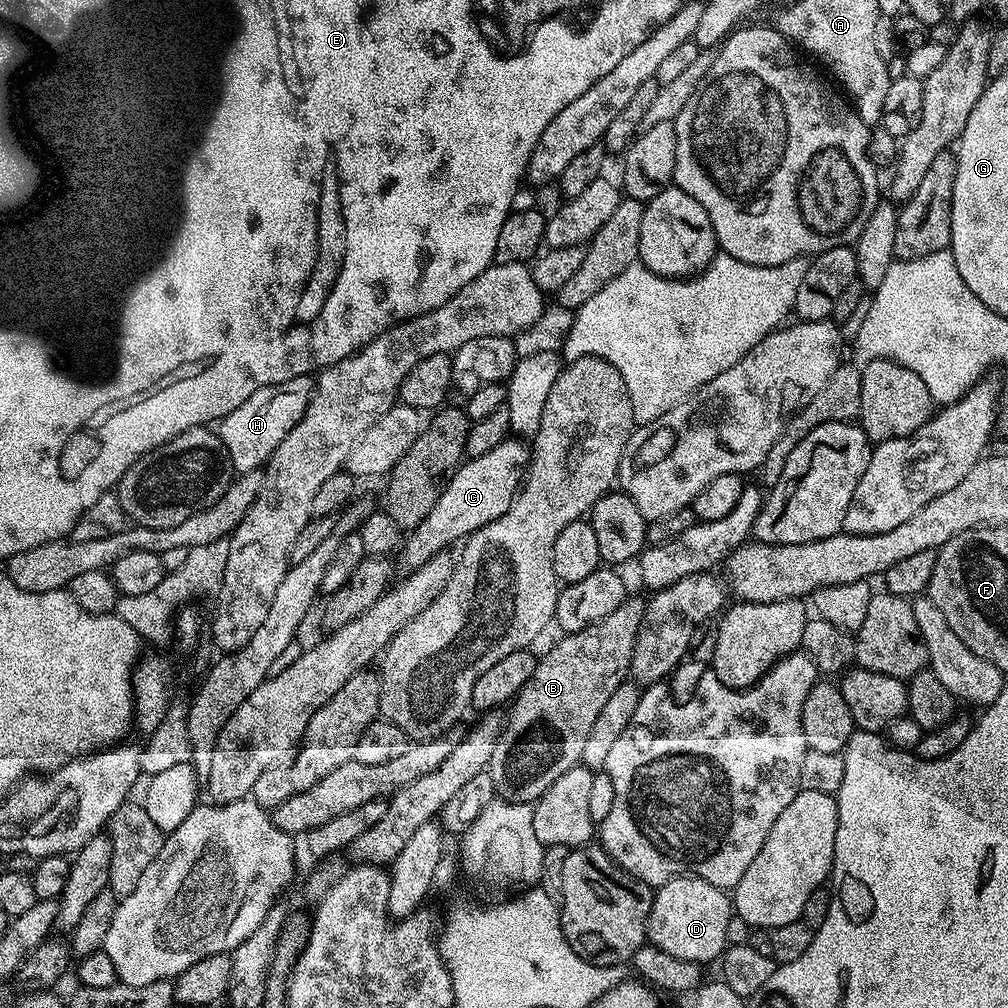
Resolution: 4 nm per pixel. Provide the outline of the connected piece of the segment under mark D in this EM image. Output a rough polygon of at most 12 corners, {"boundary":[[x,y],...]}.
{"boundary":[[681,874],[653,891],[647,943],[719,961],[734,905]]}

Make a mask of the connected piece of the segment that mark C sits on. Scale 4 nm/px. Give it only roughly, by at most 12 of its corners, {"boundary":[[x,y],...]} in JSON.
{"boundary":[[509,438],[465,459],[397,565],[424,566],[502,518],[528,471]]}

